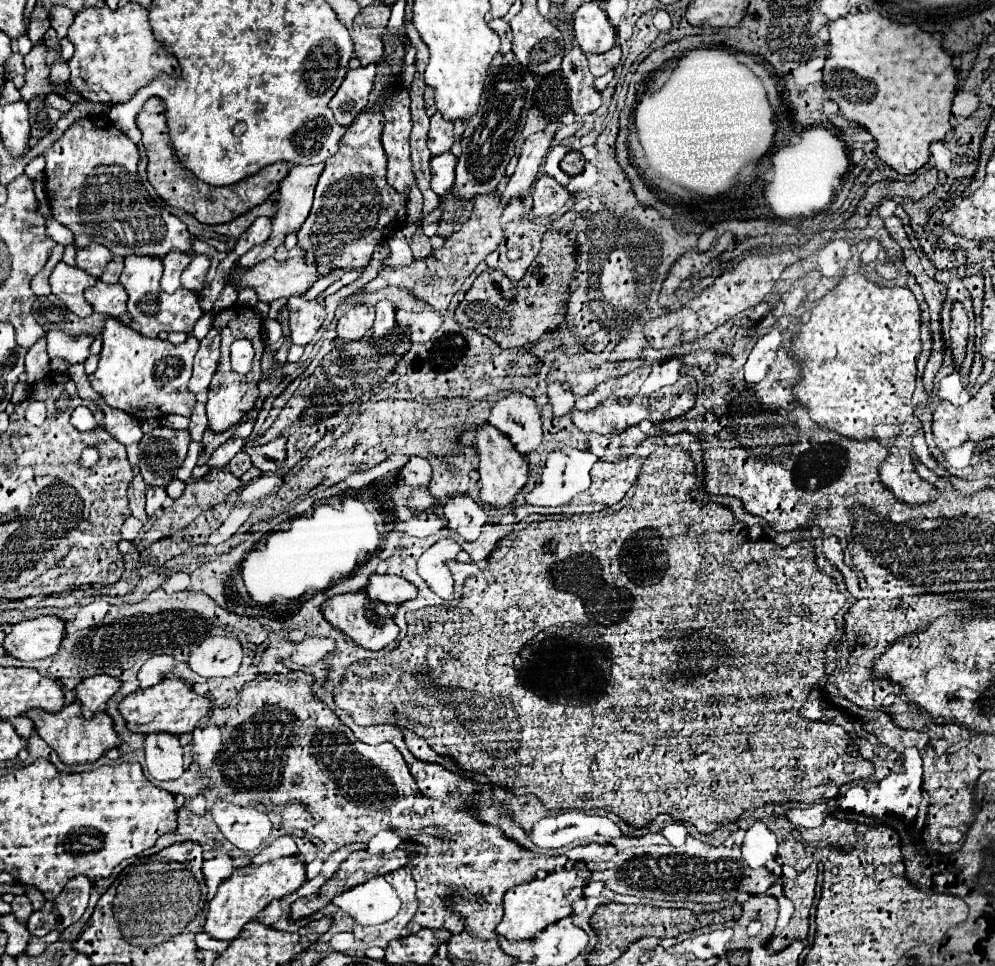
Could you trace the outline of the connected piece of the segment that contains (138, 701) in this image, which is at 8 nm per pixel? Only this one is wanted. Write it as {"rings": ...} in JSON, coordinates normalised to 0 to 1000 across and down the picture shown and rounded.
{"rings":[[[169,702],[147,714],[137,714],[119,729],[119,737],[127,745],[129,756],[137,760],[153,760],[153,758],[169,758],[175,762],[189,760],[197,754],[199,745],[209,739],[209,735],[211,735],[209,723],[193,716],[193,712],[187,710],[181,702]]]}

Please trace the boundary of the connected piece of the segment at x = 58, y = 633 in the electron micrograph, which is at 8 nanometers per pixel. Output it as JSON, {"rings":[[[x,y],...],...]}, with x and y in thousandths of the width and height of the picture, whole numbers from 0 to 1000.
{"rings":[[[40,638],[10,648],[4,673],[18,683],[40,683],[56,677],[64,660],[64,644],[56,638]]]}

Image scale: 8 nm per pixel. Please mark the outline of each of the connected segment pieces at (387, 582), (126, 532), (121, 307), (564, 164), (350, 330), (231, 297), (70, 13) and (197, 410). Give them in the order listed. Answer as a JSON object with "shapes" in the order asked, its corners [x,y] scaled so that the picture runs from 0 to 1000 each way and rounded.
{"shapes":[[[[374,594],[366,613],[372,621],[386,625],[404,625],[420,617],[420,609],[416,605],[394,594]]],[[[131,534],[127,540],[125,540],[125,545],[123,545],[123,557],[127,557],[127,559],[137,559],[139,557],[139,553],[141,553],[141,549],[143,549],[143,540],[141,538],[137,538],[135,534]]],[[[98,290],[96,296],[86,300],[86,313],[94,319],[94,323],[119,329],[127,323],[129,304],[123,294],[105,294]]],[[[573,155],[573,157],[567,161],[567,166],[563,168],[563,174],[565,174],[569,180],[579,182],[579,180],[583,180],[583,178],[587,176],[587,170],[589,170],[589,166],[587,166],[585,157]]],[[[358,315],[348,319],[348,323],[342,327],[338,346],[342,352],[346,352],[346,348],[352,348],[352,352],[366,352],[370,342],[374,340],[374,333],[376,333],[376,319]]],[[[227,294],[225,300],[223,300],[223,304],[219,306],[219,311],[215,313],[213,325],[219,325],[219,323],[231,319],[231,317],[237,313],[237,308],[239,308],[239,298],[237,298],[235,294]]],[[[56,6],[56,10],[52,10],[52,14],[50,14],[50,25],[52,25],[52,29],[58,33],[60,39],[66,37],[66,31],[68,31],[68,27],[74,23],[76,14],[78,14],[76,10],[64,10],[64,6]]],[[[198,416],[195,420],[193,430],[191,431],[190,441],[197,441],[197,449],[193,449],[193,455],[195,458],[201,458],[207,443],[209,443],[209,437],[207,437],[207,424],[205,424],[205,418]]]]}

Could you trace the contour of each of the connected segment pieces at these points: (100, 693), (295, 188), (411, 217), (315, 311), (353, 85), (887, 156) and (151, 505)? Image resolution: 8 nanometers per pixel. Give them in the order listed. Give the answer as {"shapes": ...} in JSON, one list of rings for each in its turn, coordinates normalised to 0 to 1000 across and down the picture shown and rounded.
{"shapes":[[[[90,700],[84,702],[76,712],[74,718],[78,723],[78,727],[82,729],[82,739],[84,743],[92,743],[94,737],[105,735],[107,727],[111,720],[115,720],[121,712],[121,706],[113,700]]],[[[318,170],[318,172],[293,172],[293,174],[291,174],[291,180],[281,188],[281,199],[279,199],[279,207],[277,207],[279,222],[277,222],[277,226],[273,228],[273,244],[271,244],[265,253],[259,253],[259,255],[255,255],[253,259],[249,259],[249,261],[239,269],[239,275],[241,275],[241,277],[253,277],[253,275],[257,275],[259,271],[263,271],[263,269],[275,265],[277,255],[281,255],[281,253],[285,251],[287,242],[302,238],[302,234],[306,232],[306,228],[308,228],[310,222],[312,222],[314,205],[316,205],[316,195],[318,195],[318,188],[320,188],[324,176],[326,176],[326,170]]],[[[416,188],[412,193],[412,201],[410,201],[410,230],[416,230],[424,219],[424,201],[420,190]]],[[[291,308],[289,311],[291,321],[291,342],[293,342],[293,356],[308,358],[324,337],[328,329],[328,319],[324,308],[306,311],[306,308]]],[[[372,66],[368,70],[350,72],[344,89],[332,104],[332,114],[338,120],[342,130],[352,130],[356,122],[366,114],[370,106],[370,97],[374,95],[378,79],[378,68]]],[[[860,12],[834,23],[834,60],[828,68],[828,89],[842,106],[850,124],[868,130],[882,147],[882,164],[905,180],[917,180],[935,164],[935,149],[951,145],[955,130],[957,101],[961,99],[961,72],[957,58],[947,50],[947,35],[933,35],[919,25],[896,23],[882,12]]],[[[163,503],[151,505],[147,509],[147,530],[149,530],[149,534],[155,534],[163,526],[165,518],[167,518],[167,507]]]]}

